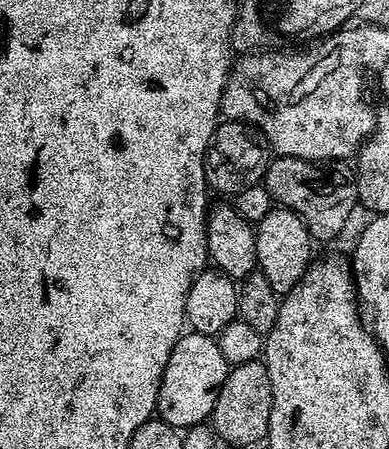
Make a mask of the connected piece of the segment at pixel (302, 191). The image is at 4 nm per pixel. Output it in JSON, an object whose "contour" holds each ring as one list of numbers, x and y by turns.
{"contour":[[282,155,274,158,265,168,263,186,272,197,274,204,286,207,295,213,307,225,310,240,333,239,349,223,353,210,358,210,357,185,333,165,308,163,305,159,296,159]]}

